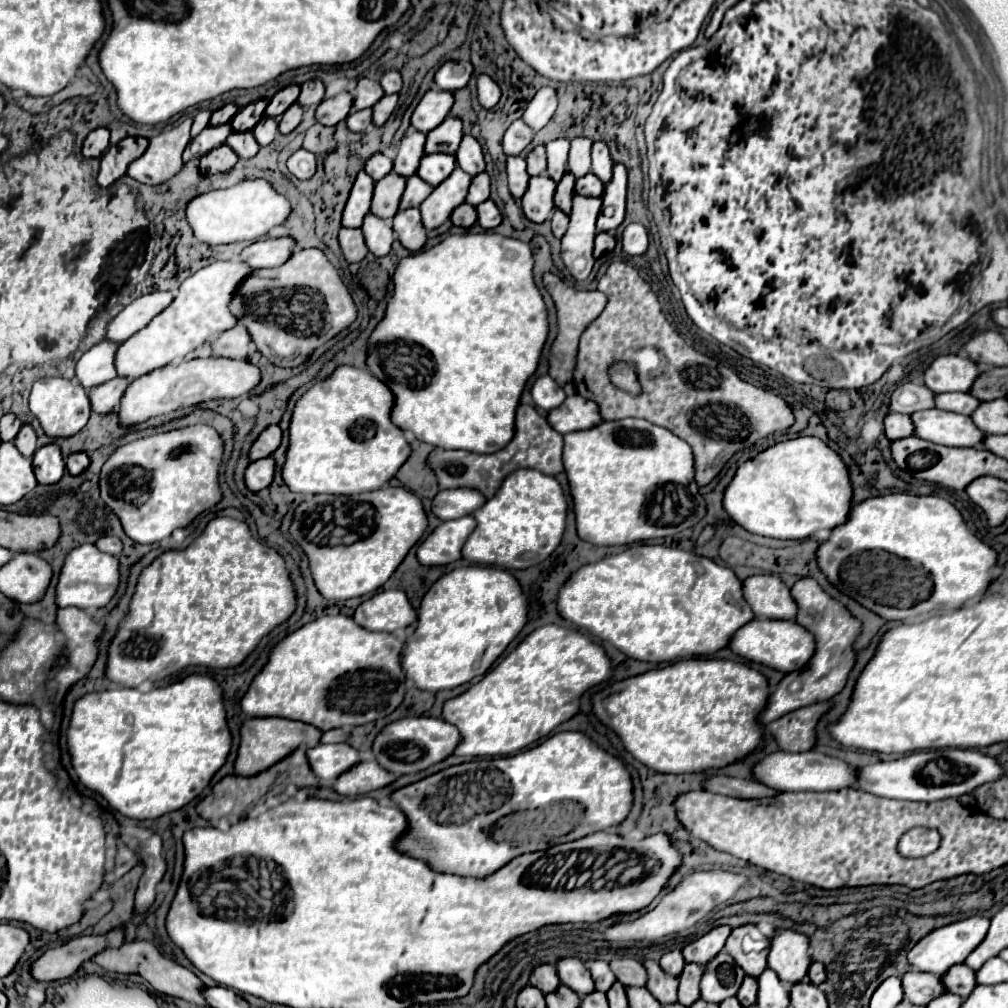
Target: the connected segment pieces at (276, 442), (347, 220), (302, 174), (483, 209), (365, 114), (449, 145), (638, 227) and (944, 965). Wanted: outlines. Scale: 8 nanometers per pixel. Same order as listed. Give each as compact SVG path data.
M276 424L264 428L262 434L254 440L254 444L248 452L248 460L252 462L252 460L260 460L260 458L270 456L280 446L280 442L282 442L282 430Z
M362 170L356 174L356 180L350 188L344 212L342 212L342 226L360 228L364 214L370 212L370 192L374 188L374 180L366 176Z
M300 148L288 158L286 166L298 180L308 180L316 172L316 156L312 152Z
M486 200L486 202L478 204L476 212L478 212L478 224L484 230L496 228L500 224L500 220L502 220L502 216L500 216L500 212L498 212L498 208L496 208L496 204L492 200Z
M364 108L364 110L358 110L358 112L350 112L344 122L346 122L346 126L348 126L350 130L362 132L364 126L370 122L370 108Z
M448 116L442 124L438 124L434 130L426 134L424 152L426 154L432 154L432 152L454 154L460 140L462 140L462 122L458 118Z
M628 224L622 232L622 250L630 256L644 254L648 248L648 232L642 224Z
M976 914L976 916L970 916L970 918L964 918L964 920L958 920L958 922L952 922L948 926L942 926L942 928L936 928L932 930L930 934L926 934L910 952L908 952L908 962L912 968L916 970L922 970L922 972L932 972L932 974L938 974L942 976L952 964L958 964L958 962L964 962L966 956L984 940L986 932L990 928L990 920Z

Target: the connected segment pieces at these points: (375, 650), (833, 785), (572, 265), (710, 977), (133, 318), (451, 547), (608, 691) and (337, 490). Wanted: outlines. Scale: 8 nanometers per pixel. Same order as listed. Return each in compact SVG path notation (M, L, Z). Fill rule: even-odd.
M322 616L282 638L272 650L264 668L250 682L240 706L246 716L278 716L300 720L326 732L342 726L360 726L392 714L404 698L406 678L400 668L402 642L394 634L370 632L348 616Z
M782 750L772 752L754 764L752 776L756 782L774 788L778 792L804 792L804 790L824 792L824 790L840 790L840 788L854 786L854 768L850 768L846 762L838 758L830 758L814 750L800 752L800 754L782 752Z
M574 196L572 198L572 212L568 230L560 240L562 262L570 270L576 280L586 280L592 272L594 258L592 258L592 244L596 234L596 216L602 206L600 198L586 198Z
M720 952L704 966L700 982L700 998L706 1002L720 1004L730 996L736 996L744 976L746 974L736 964L736 960L730 954Z
M152 292L146 296L136 298L132 304L128 304L110 324L108 324L108 338L114 342L124 342L132 334L138 332L138 328L146 326L150 318L162 312L172 302L170 292Z
M462 516L442 522L416 550L416 558L424 566L442 566L460 558L466 534L474 530L474 518Z
M684 658L674 664L666 664L644 674L608 684L592 696L592 712L606 728L618 734L624 748L638 762L658 772L684 774L722 768L758 748L762 734L754 714L758 714L758 706L766 702L766 694L770 694L766 678L742 662L720 658Z
M338 366L334 372L316 382L306 394L300 396L292 410L290 444L282 466L282 480L292 492L302 494L360 494L382 488L410 456L410 446L392 422L390 406L394 396L384 382L378 382L370 372L352 366Z

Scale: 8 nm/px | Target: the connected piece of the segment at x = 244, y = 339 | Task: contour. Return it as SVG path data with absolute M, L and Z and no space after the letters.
M234 326L234 328L226 330L218 340L214 340L210 344L210 348L212 348L210 356L248 362L248 346L250 346L250 334L246 334L246 328Z

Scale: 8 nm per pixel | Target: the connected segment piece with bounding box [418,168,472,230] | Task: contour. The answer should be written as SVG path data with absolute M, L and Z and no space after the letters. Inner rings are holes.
M454 170L446 180L442 180L432 194L418 206L422 214L422 224L426 230L438 228L442 222L448 220L450 210L460 206L466 198L466 186L470 184L470 174L464 170Z

